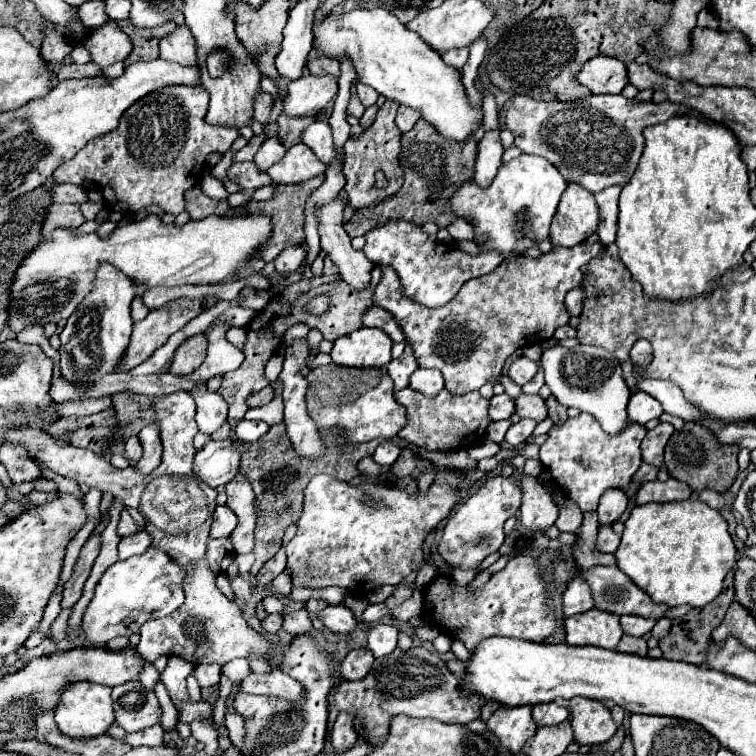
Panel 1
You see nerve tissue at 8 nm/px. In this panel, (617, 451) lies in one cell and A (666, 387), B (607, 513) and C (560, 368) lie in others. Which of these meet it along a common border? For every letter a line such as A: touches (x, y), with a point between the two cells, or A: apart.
A: apart
B: touches (604, 492)
C: touches (601, 427)

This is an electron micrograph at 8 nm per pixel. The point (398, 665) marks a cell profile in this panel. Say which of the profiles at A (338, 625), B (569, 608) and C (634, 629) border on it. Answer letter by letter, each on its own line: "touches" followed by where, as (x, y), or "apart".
A: apart
B: apart
C: apart

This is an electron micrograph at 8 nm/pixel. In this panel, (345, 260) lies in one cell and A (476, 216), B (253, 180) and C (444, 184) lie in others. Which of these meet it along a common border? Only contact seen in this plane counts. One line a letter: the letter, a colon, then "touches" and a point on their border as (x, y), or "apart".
A: apart
B: apart
C: touches (346, 232)

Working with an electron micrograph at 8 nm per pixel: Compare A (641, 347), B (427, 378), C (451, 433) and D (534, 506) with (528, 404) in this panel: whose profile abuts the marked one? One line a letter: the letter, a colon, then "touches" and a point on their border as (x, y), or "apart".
A: apart
B: apart
C: apart
D: apart

